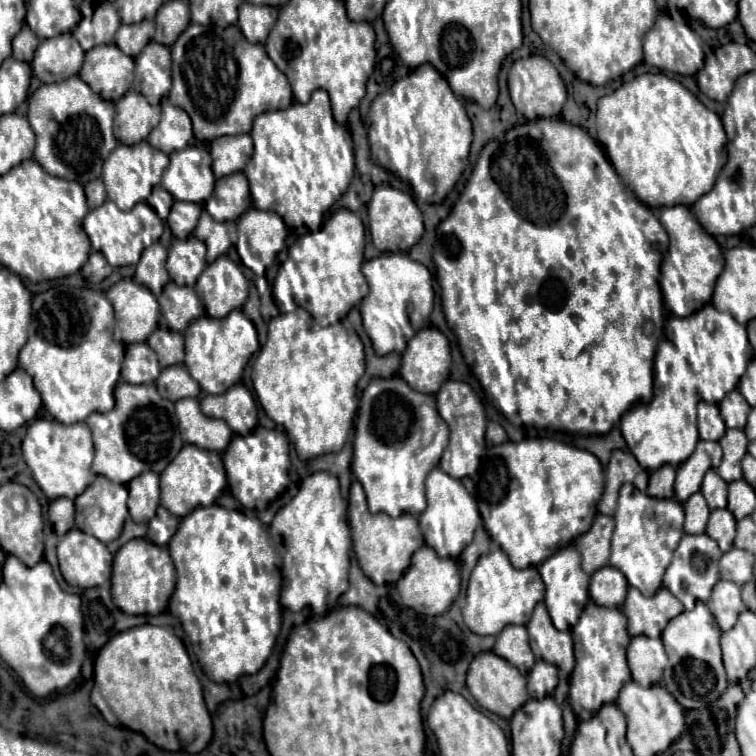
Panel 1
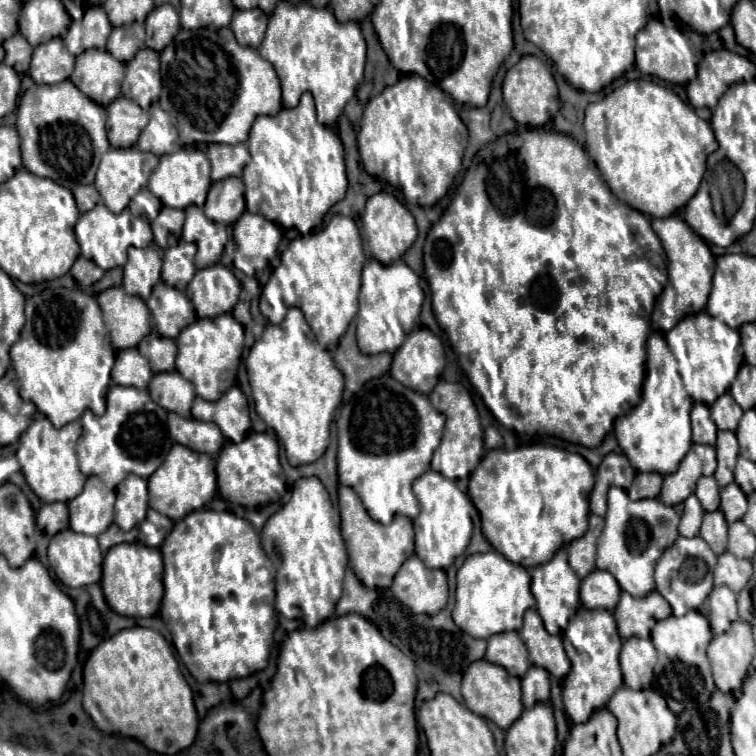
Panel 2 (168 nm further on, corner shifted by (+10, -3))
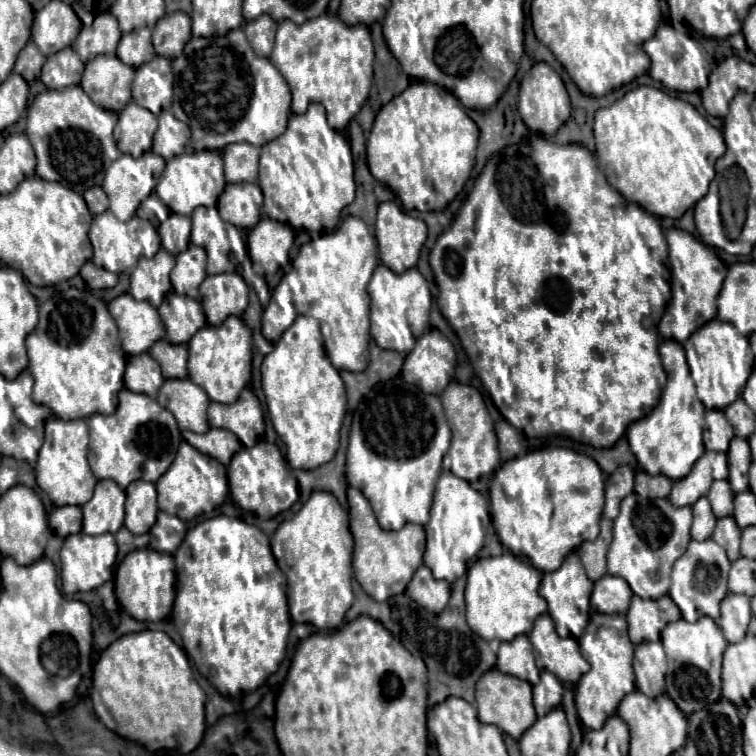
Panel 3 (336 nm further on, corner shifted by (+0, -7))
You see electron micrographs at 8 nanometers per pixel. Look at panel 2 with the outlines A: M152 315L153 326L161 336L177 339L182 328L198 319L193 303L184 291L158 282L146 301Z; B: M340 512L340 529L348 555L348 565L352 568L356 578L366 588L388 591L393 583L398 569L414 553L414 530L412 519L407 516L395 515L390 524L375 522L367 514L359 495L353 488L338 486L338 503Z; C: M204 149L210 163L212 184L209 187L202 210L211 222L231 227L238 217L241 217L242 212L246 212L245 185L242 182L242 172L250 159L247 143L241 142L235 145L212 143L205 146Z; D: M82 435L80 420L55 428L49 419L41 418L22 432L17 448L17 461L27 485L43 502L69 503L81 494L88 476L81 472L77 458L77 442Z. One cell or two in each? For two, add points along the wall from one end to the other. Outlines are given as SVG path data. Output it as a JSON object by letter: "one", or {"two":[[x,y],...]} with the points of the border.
{"A":"one","B":"one","C":{"two":[[241,177],[230,176],[212,181]]},"D":"one"}

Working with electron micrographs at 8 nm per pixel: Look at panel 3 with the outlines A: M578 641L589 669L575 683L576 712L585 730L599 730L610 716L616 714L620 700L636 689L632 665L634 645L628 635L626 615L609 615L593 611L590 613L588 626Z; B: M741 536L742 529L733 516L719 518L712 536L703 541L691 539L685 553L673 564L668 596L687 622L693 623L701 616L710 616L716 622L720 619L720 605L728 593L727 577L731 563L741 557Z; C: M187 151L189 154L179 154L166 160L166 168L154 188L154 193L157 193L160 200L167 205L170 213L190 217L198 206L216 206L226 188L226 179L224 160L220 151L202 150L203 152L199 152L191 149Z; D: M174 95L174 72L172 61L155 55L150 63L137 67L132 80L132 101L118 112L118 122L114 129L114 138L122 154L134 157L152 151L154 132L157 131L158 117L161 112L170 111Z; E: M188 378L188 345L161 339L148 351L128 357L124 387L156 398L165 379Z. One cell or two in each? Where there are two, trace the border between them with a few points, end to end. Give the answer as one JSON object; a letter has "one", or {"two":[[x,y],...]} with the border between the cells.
{"A":"one","B":{"two":[[710,537],[724,550],[725,555],[732,562]]},"C":"one","D":{"two":[[132,101],[146,107],[156,115]]},"E":{"two":[[148,352],[160,366],[160,373],[165,378]]}}

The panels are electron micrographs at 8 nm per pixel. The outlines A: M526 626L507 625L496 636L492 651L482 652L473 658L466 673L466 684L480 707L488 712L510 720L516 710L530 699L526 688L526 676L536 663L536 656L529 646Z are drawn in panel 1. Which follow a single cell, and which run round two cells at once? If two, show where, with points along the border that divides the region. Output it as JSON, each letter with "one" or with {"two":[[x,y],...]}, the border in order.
{"A":{"two":[[491,652],[508,660],[525,676]]}}

